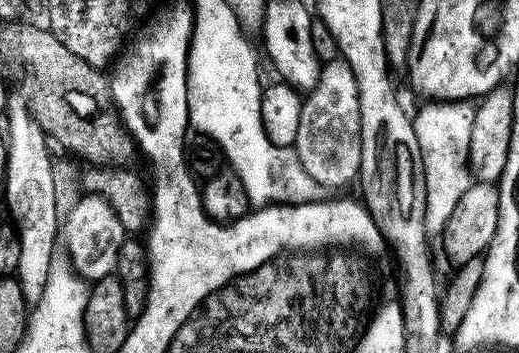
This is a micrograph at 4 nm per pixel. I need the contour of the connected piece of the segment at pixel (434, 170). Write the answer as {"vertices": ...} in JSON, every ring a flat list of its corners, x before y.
{"vertices":[[431,103,417,117,414,118,417,147,425,158,425,195,431,201,425,209,433,209,435,219,435,205,443,209,443,203,460,203,464,195,473,186,472,172,462,166,467,163,473,142,474,108,467,103]]}

